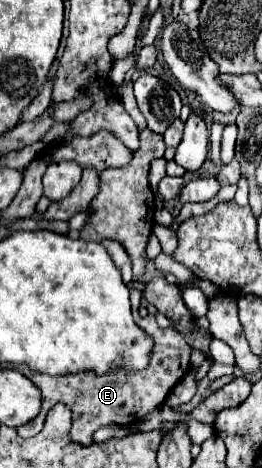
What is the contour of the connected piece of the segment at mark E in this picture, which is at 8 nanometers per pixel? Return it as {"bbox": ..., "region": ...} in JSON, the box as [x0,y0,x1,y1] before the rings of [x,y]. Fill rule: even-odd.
{"bbox":[17,290,191,445],"region":[[[131,290],[131,309],[135,323],[153,339],[153,355],[149,359],[149,367],[145,371],[109,371],[109,375],[97,375],[95,371],[81,371],[81,375],[65,375],[61,379],[45,375],[45,379],[39,379],[39,387],[43,393],[43,407],[41,413],[29,423],[17,429],[21,437],[35,437],[45,423],[47,411],[55,403],[65,403],[71,413],[73,413],[73,427],[71,427],[71,439],[81,445],[91,445],[91,435],[95,429],[101,425],[131,425],[137,421],[137,411],[139,411],[139,421],[155,411],[163,401],[167,399],[169,391],[183,379],[183,375],[189,371],[189,357],[191,357],[191,347],[187,341],[177,335],[173,329],[161,329],[155,323],[153,315],[139,317],[137,309],[141,303],[142,293],[139,290]]]}

